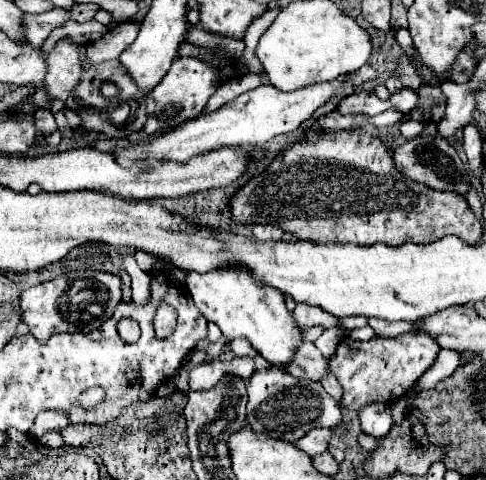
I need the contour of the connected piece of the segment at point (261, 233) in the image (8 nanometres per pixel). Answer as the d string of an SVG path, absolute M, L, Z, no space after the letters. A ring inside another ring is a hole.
M254 225L252 233L258 241L270 241L270 239L280 239L282 237L282 229L280 227L272 227L272 225Z

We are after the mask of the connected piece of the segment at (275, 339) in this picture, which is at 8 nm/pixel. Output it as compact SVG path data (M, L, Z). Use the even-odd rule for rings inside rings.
M240 267L214 269L210 273L192 271L188 273L186 287L200 313L220 327L226 341L244 337L270 365L284 367L292 363L292 357L302 343L302 329L286 309L284 295L280 295L280 291L258 285L250 277L250 271L242 271Z

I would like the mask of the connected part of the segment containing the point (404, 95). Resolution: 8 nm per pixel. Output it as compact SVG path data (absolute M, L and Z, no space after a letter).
M402 89L400 93L394 93L394 95L390 97L390 103L392 103L396 109L400 109L400 111L410 113L410 111L414 111L414 107L416 107L416 103L418 103L418 93L412 91L412 89Z

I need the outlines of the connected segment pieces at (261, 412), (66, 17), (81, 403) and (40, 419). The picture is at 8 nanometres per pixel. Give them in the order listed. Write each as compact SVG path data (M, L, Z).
M278 367L256 371L248 381L246 423L254 431L264 431L274 439L296 443L302 435L306 435L306 431L314 427L336 427L340 421L342 421L340 407L324 391L320 383L294 379L290 373Z
M54 9L42 15L24 15L24 25L26 25L26 39L32 47L40 49L42 43L48 39L52 29L60 27L62 23L70 21L70 11L68 9Z
M92 387L78 397L78 407L90 411L90 409L98 407L104 399L106 399L106 391L102 391L102 387Z
M44 411L36 417L36 423L30 429L30 435L34 439L40 439L50 429L64 429L70 423L66 411Z

